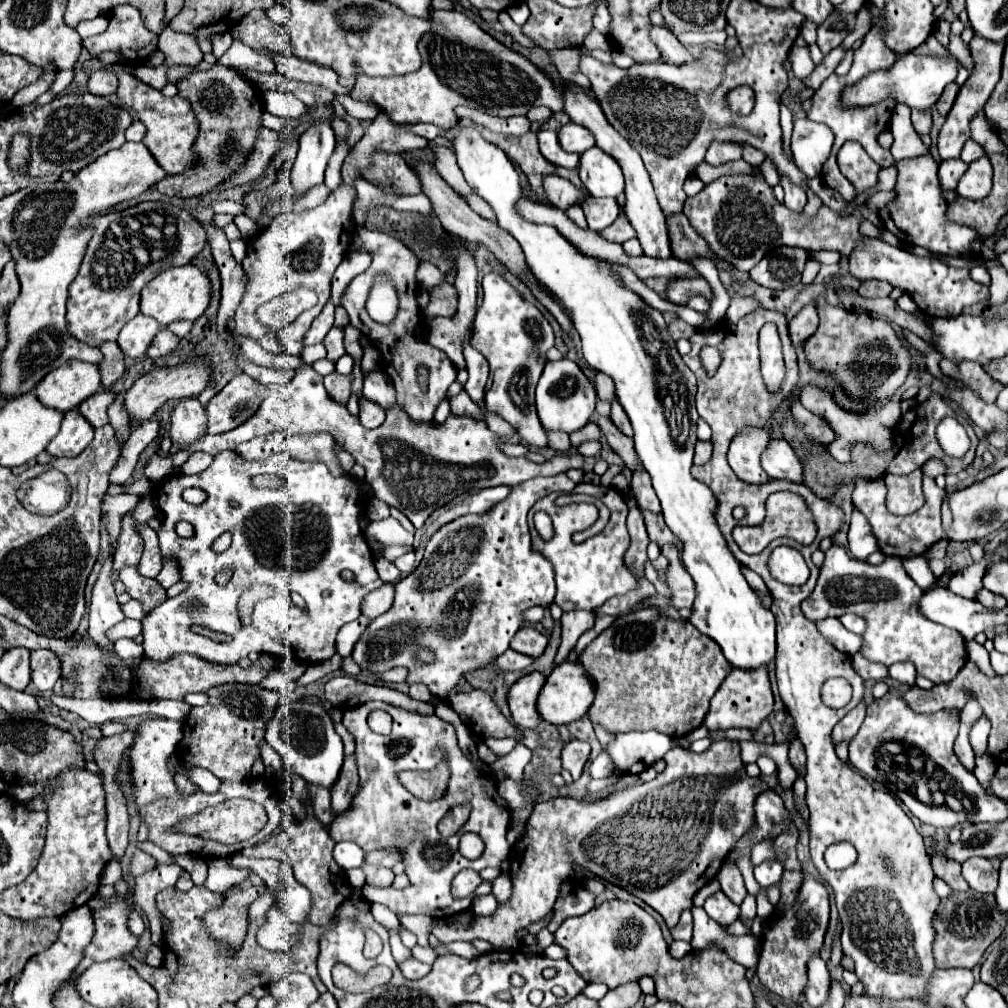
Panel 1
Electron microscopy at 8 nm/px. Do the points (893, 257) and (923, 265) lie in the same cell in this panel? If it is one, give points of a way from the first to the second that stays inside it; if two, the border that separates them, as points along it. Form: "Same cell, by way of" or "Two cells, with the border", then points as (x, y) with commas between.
Same cell, by way of (908, 264)

